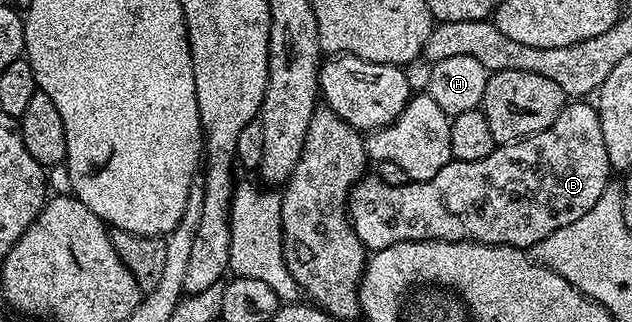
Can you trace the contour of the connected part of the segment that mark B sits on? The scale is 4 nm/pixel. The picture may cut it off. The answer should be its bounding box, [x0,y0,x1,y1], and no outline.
[347,99,613,251]

